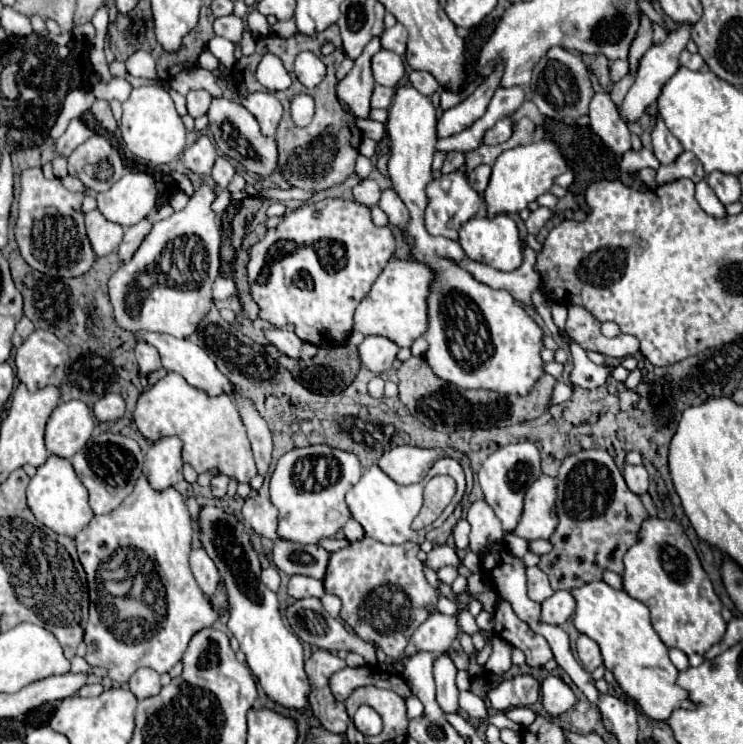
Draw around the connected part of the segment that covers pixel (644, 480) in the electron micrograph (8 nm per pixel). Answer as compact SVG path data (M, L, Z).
M626 465L626 469L624 469L624 479L626 479L626 483L628 483L628 487L630 487L632 493L642 495L642 493L648 491L650 481L648 481L648 473L646 473L646 469L644 469L642 465L638 465L638 467Z

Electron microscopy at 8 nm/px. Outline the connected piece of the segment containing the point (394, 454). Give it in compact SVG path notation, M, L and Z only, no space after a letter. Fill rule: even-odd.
M398 445L394 447L392 451L384 453L380 459L378 459L378 467L390 475L396 483L400 485L410 485L410 483L418 483L426 469L438 459L438 457L444 457L444 451L442 449L420 449L420 447L412 447L412 445Z

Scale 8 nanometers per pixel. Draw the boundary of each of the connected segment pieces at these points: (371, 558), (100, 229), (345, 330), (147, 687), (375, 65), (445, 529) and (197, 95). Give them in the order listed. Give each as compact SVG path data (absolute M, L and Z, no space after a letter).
M366 537L332 553L324 579L326 591L342 599L340 617L360 639L376 643L396 661L400 659L400 635L410 635L436 611L436 589L426 583L418 551L418 543L384 545Z
M98 209L86 213L86 231L92 243L92 249L98 257L112 253L122 241L124 229L118 223L110 223Z
M324 199L324 201L316 201L316 203L310 203L310 205L302 205L298 209L294 209L288 217L284 217L276 229L268 229L264 239L258 241L252 249L250 249L250 263L248 263L248 281L250 281L250 287L252 287L252 297L254 301L258 303L260 307L260 319L264 321L270 321L274 327L284 327L286 323L292 323L294 325L294 331L296 335L306 341L306 343L312 343L316 347L338 347L338 345L344 345L350 337L350 331L352 331L352 317L354 317L354 311L358 307L358 303L370 293L370 287L374 285L374 281L378 279L378 275L382 273L382 269L386 267L386 263L390 261L390 257L394 255L394 235L390 231L390 227L376 227L370 219L370 209L364 207L364 205L358 205L354 201L342 201L342 199Z
M142 667L138 671L134 671L134 675L128 681L130 691L138 697L138 699L146 699L152 695L158 695L160 691L160 675L156 671L150 671L148 667Z
M380 49L372 57L372 73L378 85L396 87L404 75L404 59L392 51Z
M458 507L458 509L444 521L442 527L438 527L438 529L430 529L430 531L426 533L426 539L432 541L434 545L444 545L444 543L448 541L448 537L450 537L450 533L452 533L452 529L454 529L454 525L456 525L458 519L460 519L460 507Z
M196 89L196 91L188 91L186 101L188 101L188 113L192 117L200 117L208 111L212 95L206 89Z

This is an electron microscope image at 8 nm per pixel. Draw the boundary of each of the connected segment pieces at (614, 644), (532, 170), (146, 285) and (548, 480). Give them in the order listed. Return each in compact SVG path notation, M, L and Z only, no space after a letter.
M604 581L586 583L584 587L574 589L572 595L576 599L576 629L600 645L604 667L614 673L622 691L632 697L650 719L666 721L676 709L696 707L696 703L690 701L688 691L676 685L678 669L668 657L668 647L654 631L644 603L632 599L626 591L612 589Z
M542 139L534 141L524 147L516 147L510 151L504 151L494 167L492 167L492 177L488 183L488 189L484 191L486 199L486 215L494 217L498 213L516 213L528 207L528 203L536 201L542 193L550 191L554 185L554 179L568 171L568 163L564 155L560 153L560 147L552 139Z
M200 185L182 211L152 225L150 235L142 241L134 257L110 277L108 293L114 307L116 323L122 329L132 333L146 329L170 333L174 337L190 337L196 331L198 323L206 317L206 313L212 307L212 283L220 269L220 229L216 225L216 215L210 207L214 197L216 197L214 187Z
M540 475L528 489L524 499L524 513L516 527L516 535L528 541L550 539L558 519L554 515L556 499L556 479L550 475Z

